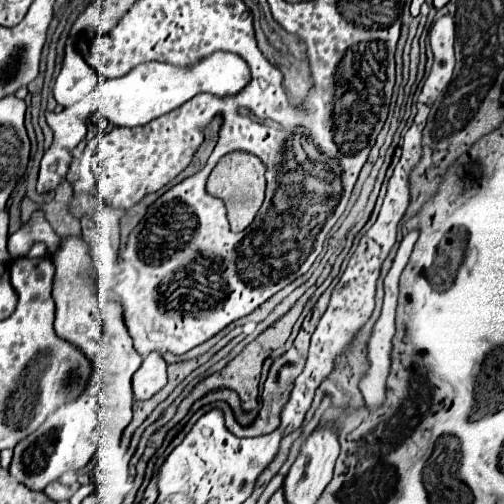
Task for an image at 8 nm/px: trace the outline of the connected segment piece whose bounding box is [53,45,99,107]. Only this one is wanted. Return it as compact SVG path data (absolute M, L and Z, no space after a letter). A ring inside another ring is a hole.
M67 45L63 69L53 87L53 95L57 103L69 107L75 101L83 99L97 83L99 77L93 73L93 67L71 45Z

